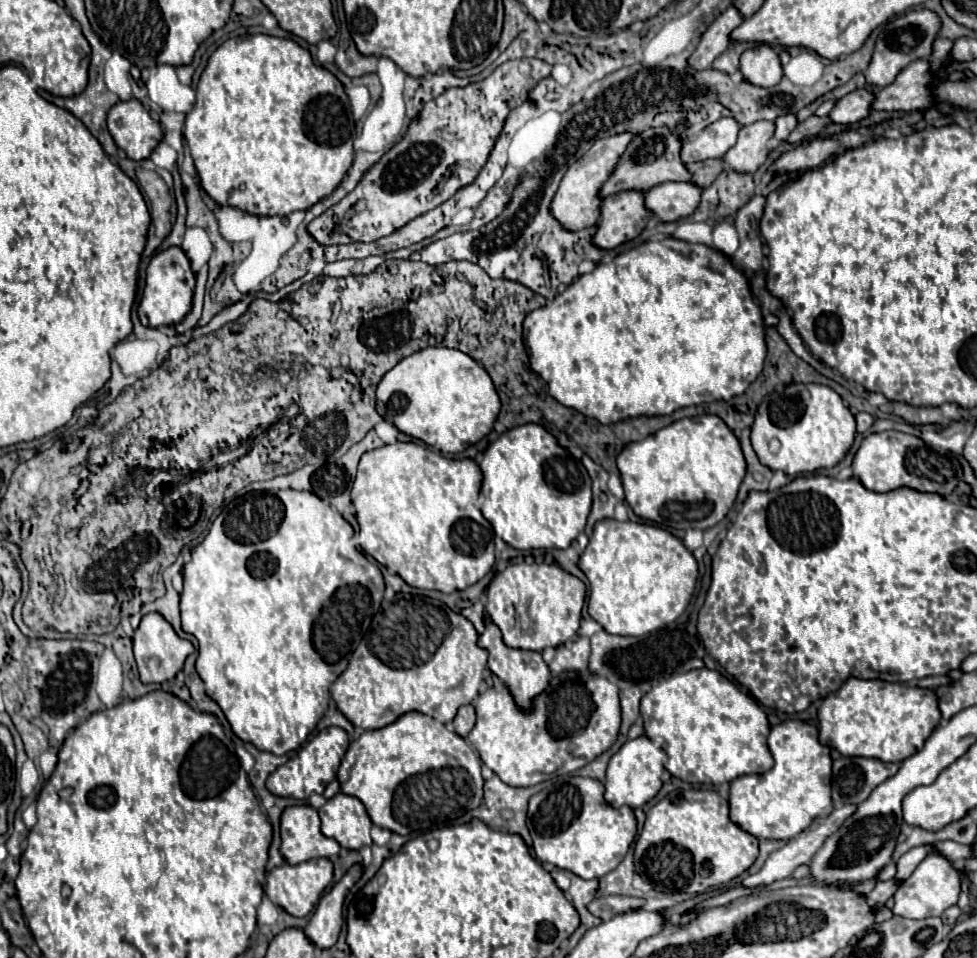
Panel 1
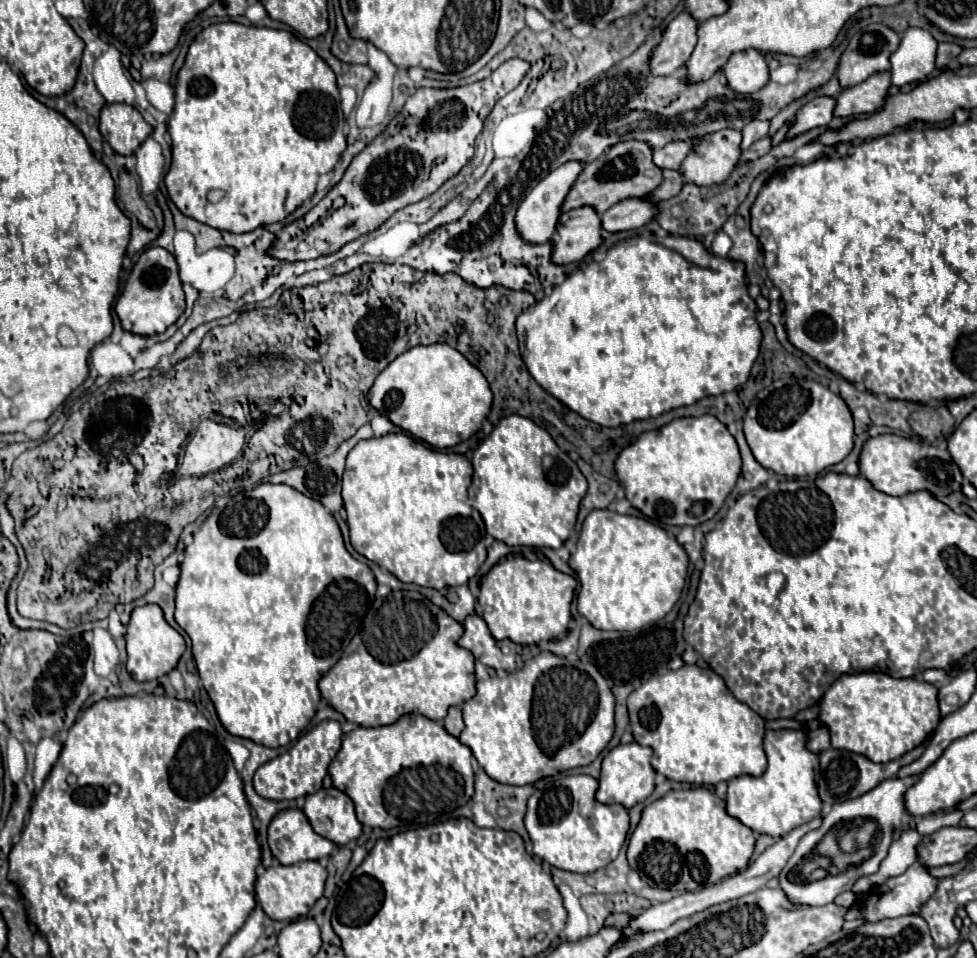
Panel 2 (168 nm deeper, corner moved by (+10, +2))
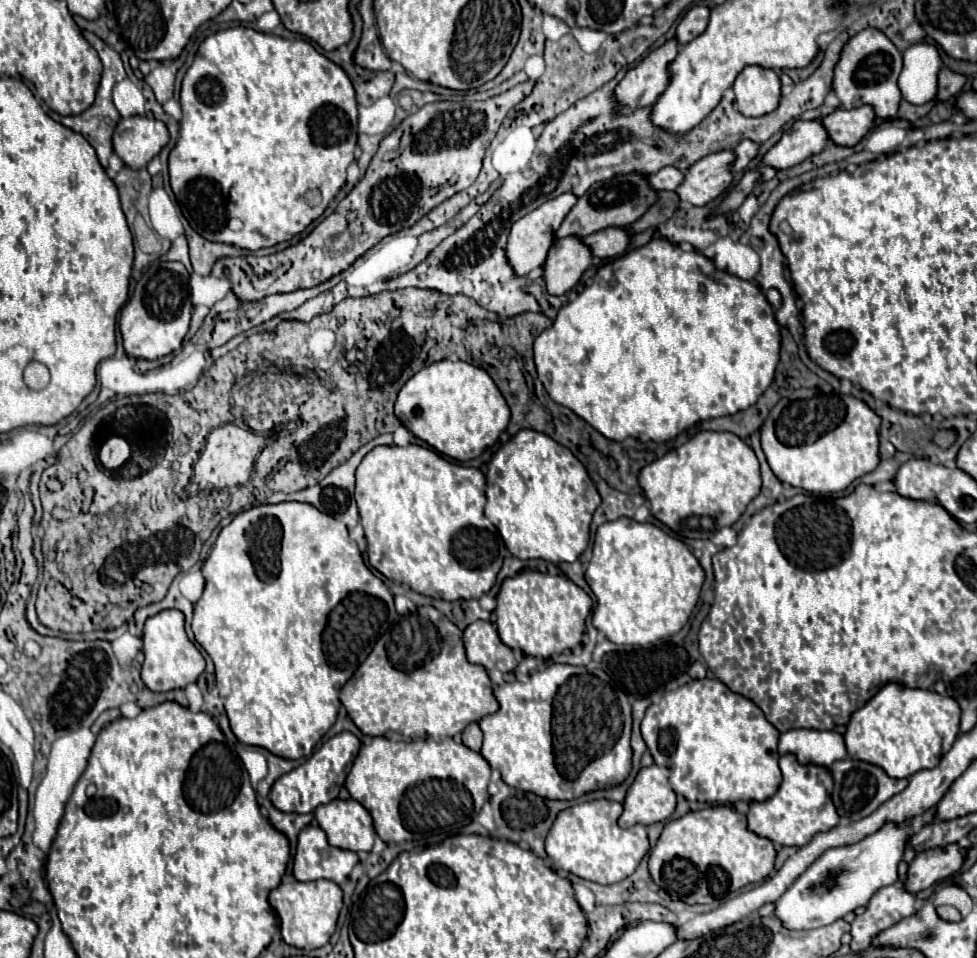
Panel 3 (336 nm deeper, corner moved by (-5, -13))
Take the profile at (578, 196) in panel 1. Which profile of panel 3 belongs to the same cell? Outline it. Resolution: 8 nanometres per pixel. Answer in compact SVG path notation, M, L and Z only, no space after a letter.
M563 193L547 203L543 203L541 207L537 207L535 211L527 213L523 219L519 219L517 223L513 223L511 233L509 233L509 243L507 243L507 257L511 259L511 265L515 269L517 275L527 275L529 271L543 267L547 261L547 253L551 249L551 245L555 243L555 233L559 229L559 225L563 223L565 215L573 209L573 205L577 203L577 197L573 193Z

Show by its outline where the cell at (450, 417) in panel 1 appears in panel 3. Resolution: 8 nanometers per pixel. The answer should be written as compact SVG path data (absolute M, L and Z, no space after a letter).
M443 359L417 371L399 391L395 415L415 437L455 461L479 457L509 423L509 407L493 379L483 369L459 359Z

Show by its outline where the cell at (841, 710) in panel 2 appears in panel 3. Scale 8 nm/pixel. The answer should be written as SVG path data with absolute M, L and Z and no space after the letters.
M887 683L851 715L845 731L847 753L851 759L881 767L895 779L911 777L921 769L933 769L951 749L959 733L959 717L961 709L951 697L943 697L931 689L923 691Z

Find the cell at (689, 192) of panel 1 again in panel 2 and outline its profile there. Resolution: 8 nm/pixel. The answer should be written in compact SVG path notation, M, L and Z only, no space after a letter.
M628 198L608 208L608 212L600 216L600 220L606 232L624 232L648 224L654 218L654 214L656 208L644 198Z

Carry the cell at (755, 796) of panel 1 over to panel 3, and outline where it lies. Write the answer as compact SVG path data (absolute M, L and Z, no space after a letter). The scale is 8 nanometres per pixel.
M793 753L781 755L779 765L781 765L781 773L783 773L783 783L771 799L761 801L761 803L751 801L749 813L747 813L749 831L753 831L759 837L765 837L777 845L803 847L811 841L813 835L831 831L839 823L839 815L837 815L835 805L829 795L833 779L831 779L831 773L827 767L801 765Z

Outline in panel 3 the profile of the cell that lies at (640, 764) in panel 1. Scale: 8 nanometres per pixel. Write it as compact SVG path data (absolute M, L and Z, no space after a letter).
M659 765L641 767L625 795L619 827L665 821L675 811L675 801L675 791L669 785L669 769Z

